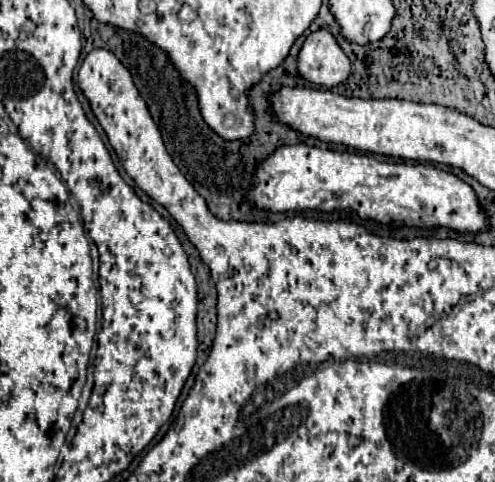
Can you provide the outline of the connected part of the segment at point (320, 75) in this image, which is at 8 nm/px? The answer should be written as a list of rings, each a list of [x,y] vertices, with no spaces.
[[[322,27],[306,37],[298,53],[298,71],[306,81],[330,89],[348,79],[350,59],[328,27]]]

